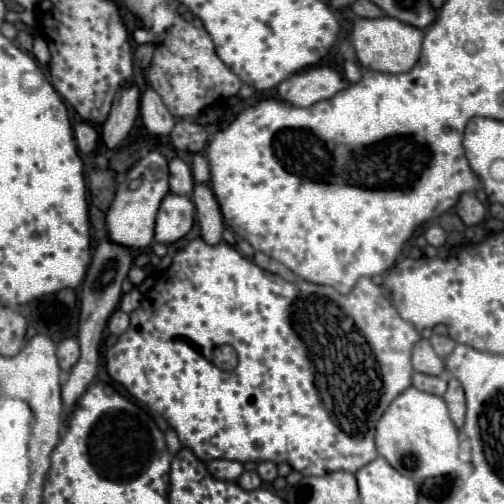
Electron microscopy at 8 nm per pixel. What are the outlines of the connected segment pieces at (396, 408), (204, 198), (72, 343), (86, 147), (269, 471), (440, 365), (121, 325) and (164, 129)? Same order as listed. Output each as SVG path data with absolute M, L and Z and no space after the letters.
M409 387L387 407L377 425L377 453L389 461L399 473L413 479L449 475L459 463L459 433L449 419L443 397Z
M197 183L195 193L193 193L193 201L197 207L197 219L201 225L203 239L211 245L219 243L221 233L223 233L223 219L221 219L219 207L217 207L217 199L213 199L209 185Z
M63 339L57 347L57 359L63 371L71 371L71 367L77 363L79 359L79 343L77 339Z
M81 121L75 125L75 139L81 153L91 153L99 145L99 131L91 123Z
M269 461L259 463L259 465L257 465L257 473L261 475L261 479L263 479L265 483L273 483L273 481L277 479L277 465L275 465L275 463L269 463Z
M421 339L413 347L413 369L425 375L441 375L445 373L445 361L433 351L427 339Z
M115 309L107 327L109 327L109 331L113 335L121 335L129 327L129 315L125 311L121 311L121 309Z
M147 89L141 97L141 119L145 127L155 135L169 135L175 127L173 115L153 89Z

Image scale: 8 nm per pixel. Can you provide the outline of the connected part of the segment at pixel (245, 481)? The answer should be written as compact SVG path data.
M245 471L241 475L241 479L237 481L237 485L243 487L245 491L253 491L253 489L259 489L261 487L261 479L259 479L259 475L255 471Z

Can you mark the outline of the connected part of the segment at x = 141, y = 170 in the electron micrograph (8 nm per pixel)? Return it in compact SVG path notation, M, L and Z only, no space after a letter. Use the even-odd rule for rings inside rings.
M159 151L147 153L133 169L129 169L127 181L117 187L117 197L107 213L107 229L109 237L115 243L121 243L131 249L145 249L153 243L153 229L155 229L155 215L157 207L161 205L161 199L169 193L169 169L167 159ZM155 171L155 173L151 173ZM133 179L139 179L141 185L137 189L131 189L129 183Z

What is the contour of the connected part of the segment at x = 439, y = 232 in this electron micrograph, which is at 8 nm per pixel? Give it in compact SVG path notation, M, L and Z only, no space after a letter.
M431 225L427 231L425 231L425 239L429 245L433 247L443 247L445 245L445 231L439 227L439 225Z

